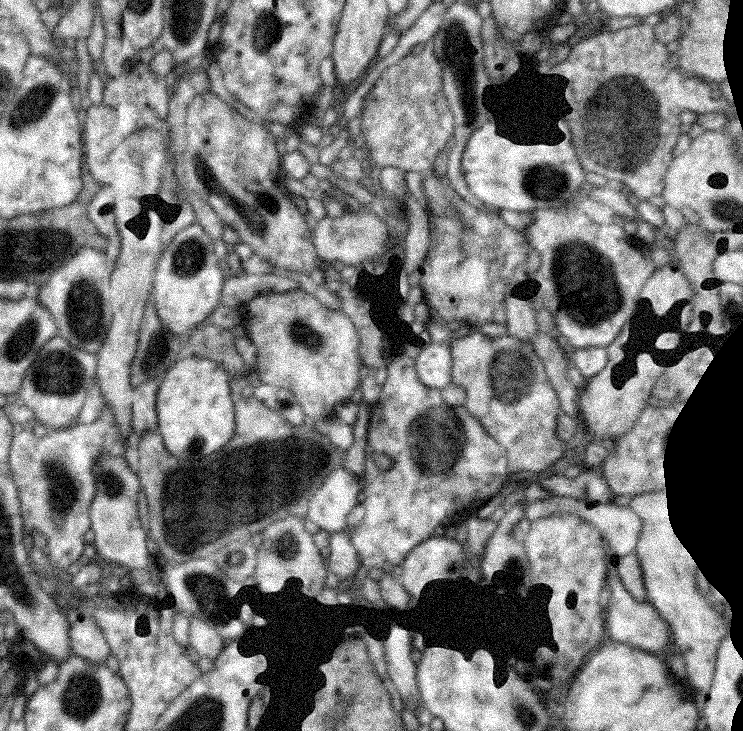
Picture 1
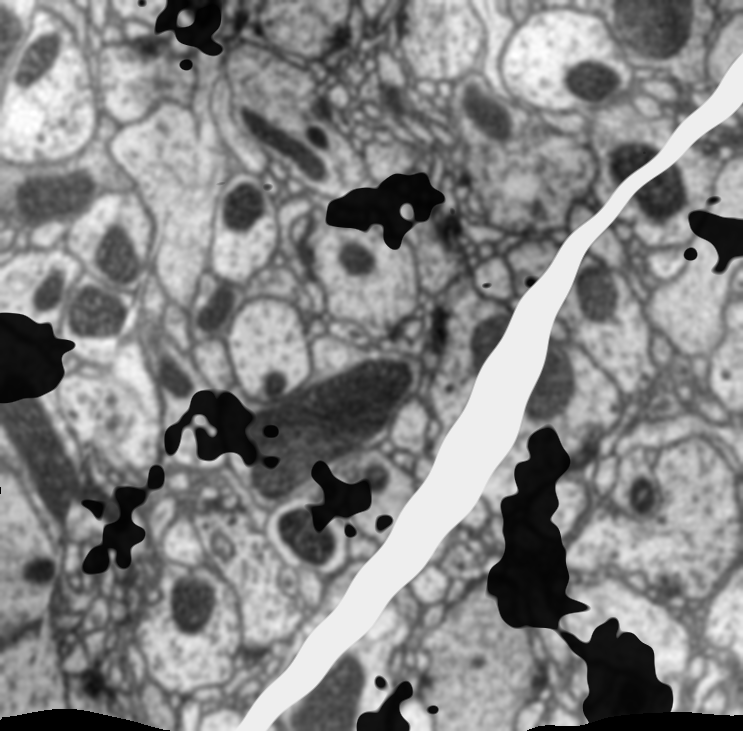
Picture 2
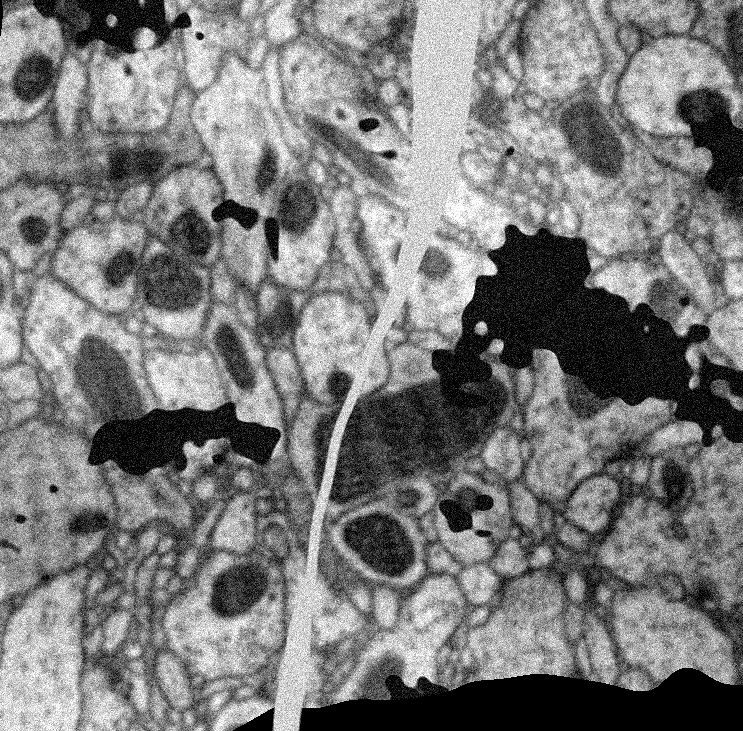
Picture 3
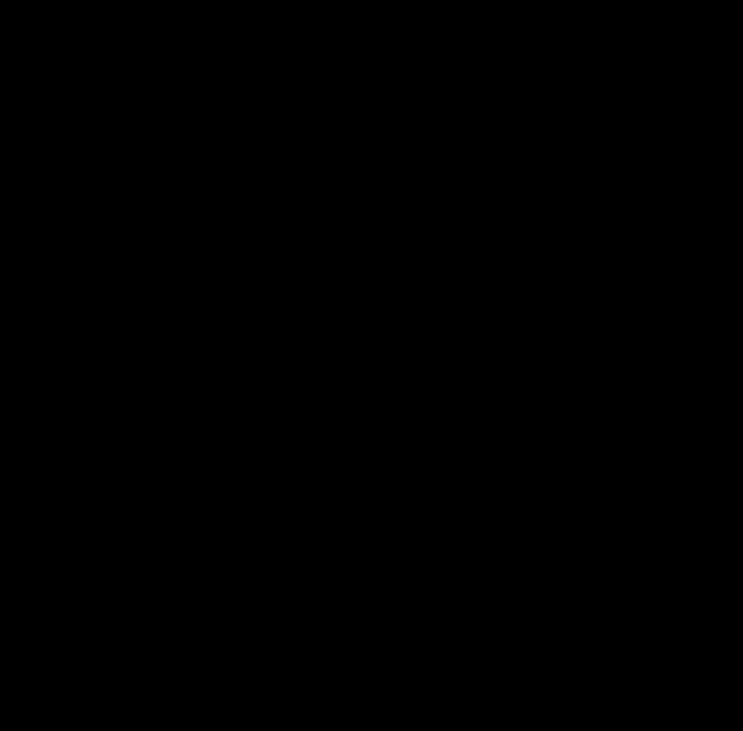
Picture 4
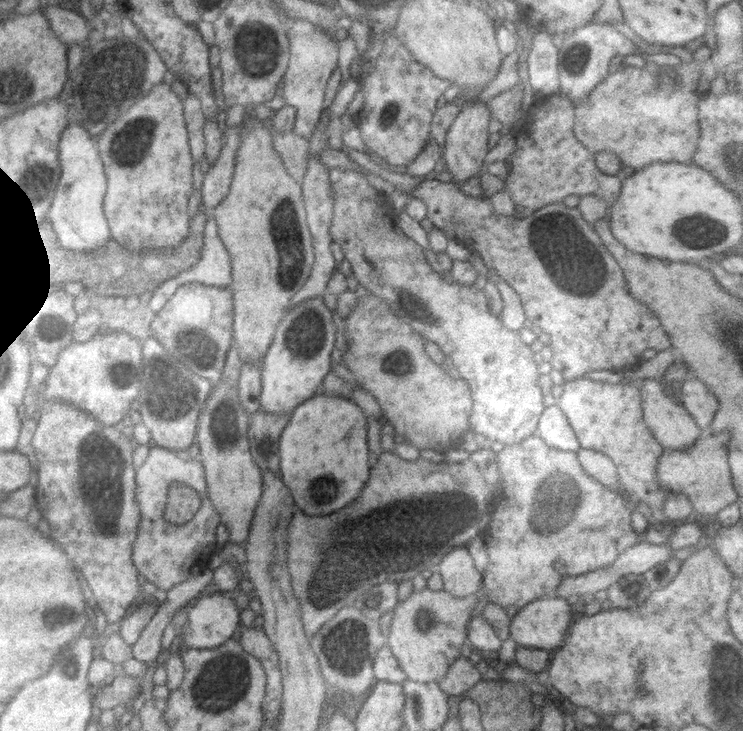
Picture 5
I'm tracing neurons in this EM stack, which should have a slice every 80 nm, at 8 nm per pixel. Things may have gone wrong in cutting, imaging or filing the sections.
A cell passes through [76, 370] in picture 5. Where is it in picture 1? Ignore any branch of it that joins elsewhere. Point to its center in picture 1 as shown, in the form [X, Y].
[0, 342]

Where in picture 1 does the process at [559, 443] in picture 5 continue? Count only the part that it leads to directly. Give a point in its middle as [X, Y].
[434, 365]

